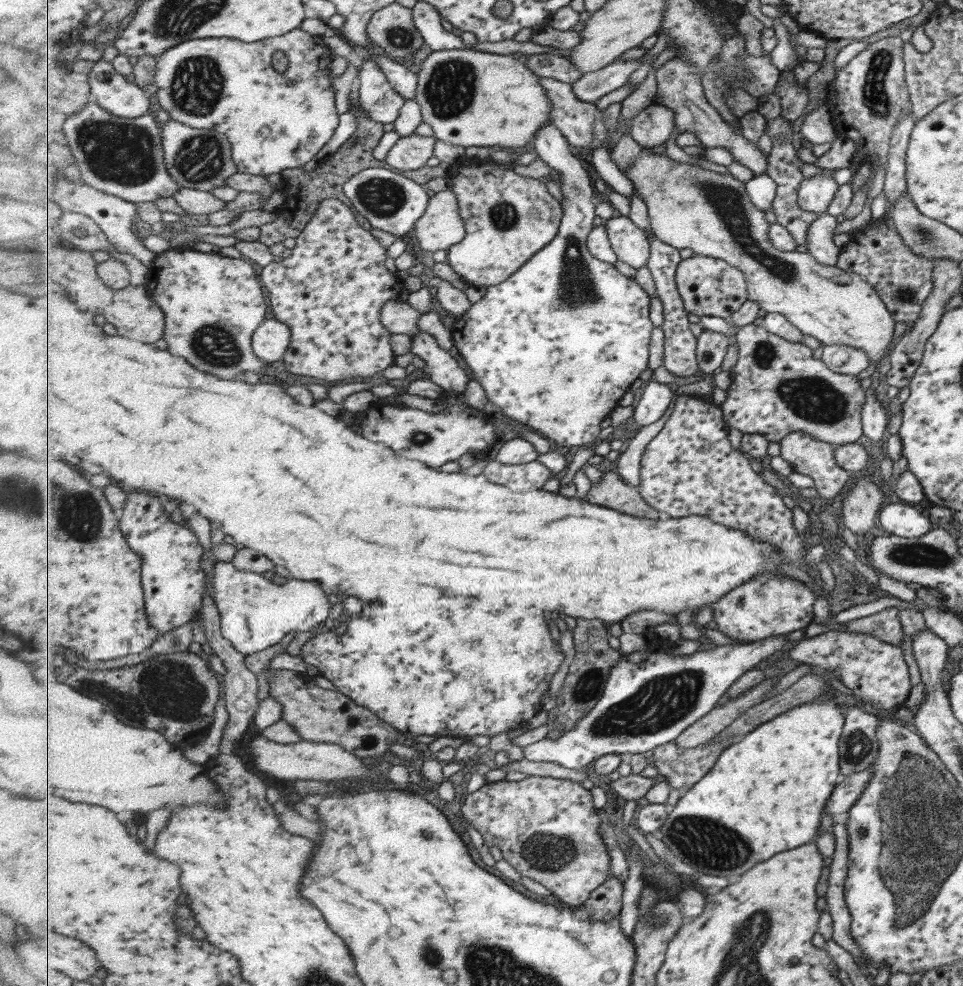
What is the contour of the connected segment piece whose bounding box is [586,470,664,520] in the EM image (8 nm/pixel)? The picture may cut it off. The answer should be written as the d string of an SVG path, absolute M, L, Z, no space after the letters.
M616 471L603 473L601 480L592 485L586 495L586 501L597 506L604 506L631 516L653 518L660 520L664 515L653 510L640 494L640 490L629 484Z

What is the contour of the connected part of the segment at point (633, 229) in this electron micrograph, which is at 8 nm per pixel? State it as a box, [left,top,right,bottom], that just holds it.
[605,215,652,269]

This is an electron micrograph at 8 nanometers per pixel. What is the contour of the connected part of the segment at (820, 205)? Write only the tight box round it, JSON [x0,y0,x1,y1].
[798,175,837,215]

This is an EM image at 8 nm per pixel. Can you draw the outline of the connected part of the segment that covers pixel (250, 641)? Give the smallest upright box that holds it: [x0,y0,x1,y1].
[214,563,332,655]

